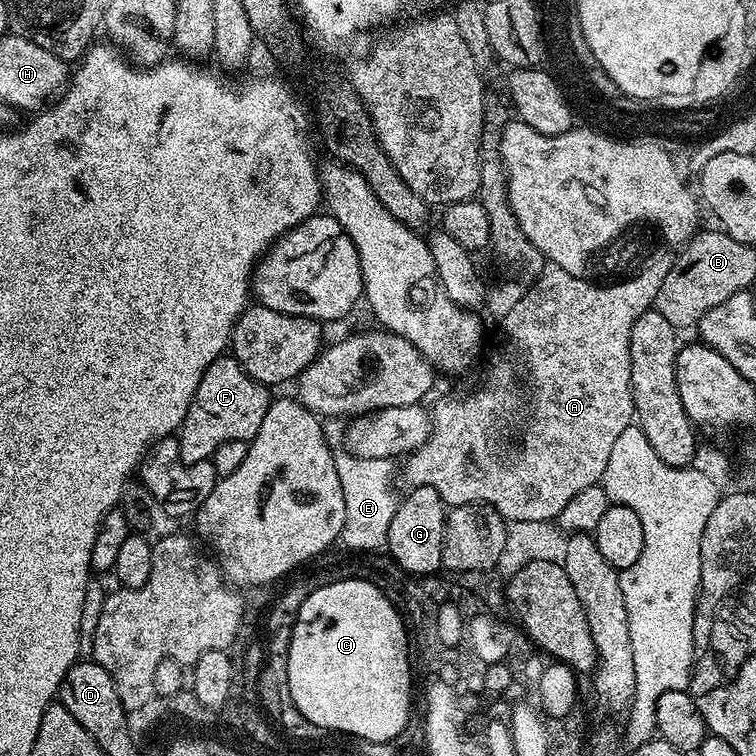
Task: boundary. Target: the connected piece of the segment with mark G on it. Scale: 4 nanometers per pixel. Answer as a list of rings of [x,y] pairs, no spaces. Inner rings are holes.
[[[418,486],[399,501],[390,521],[386,552],[398,567],[415,576],[427,577],[442,565],[442,538],[446,505],[434,486]]]

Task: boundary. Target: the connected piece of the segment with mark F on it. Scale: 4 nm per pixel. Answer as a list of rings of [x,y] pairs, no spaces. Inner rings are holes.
[[[225,354],[210,362],[202,374],[202,382],[198,382],[198,390],[194,390],[194,398],[176,436],[182,462],[197,464],[209,459],[222,442],[252,441],[262,426],[262,418],[266,418],[270,403],[268,392],[265,385],[242,370],[235,356]]]

